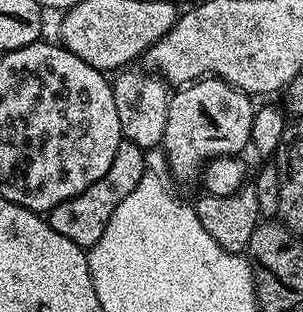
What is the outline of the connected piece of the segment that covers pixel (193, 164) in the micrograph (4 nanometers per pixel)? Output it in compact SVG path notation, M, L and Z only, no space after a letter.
M203 78L194 83L179 87L170 97L168 106L168 122L164 130L161 151L166 151L166 160L170 163L170 172L178 180L190 180L199 175L209 160L218 156L237 156L250 143L250 131L252 130L252 118L255 105L250 105L251 97L233 88L217 78Z

